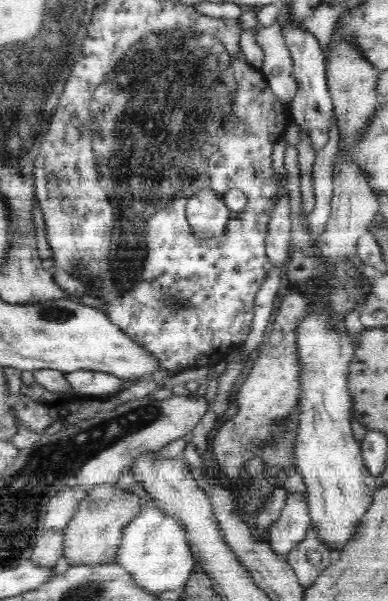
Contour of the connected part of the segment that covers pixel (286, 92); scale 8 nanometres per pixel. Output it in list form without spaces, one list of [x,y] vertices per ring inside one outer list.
[[[278,23],[255,30],[257,44],[266,56],[266,64],[261,69],[266,83],[284,104],[290,104],[297,91],[297,80],[293,58],[286,45],[281,26]]]

